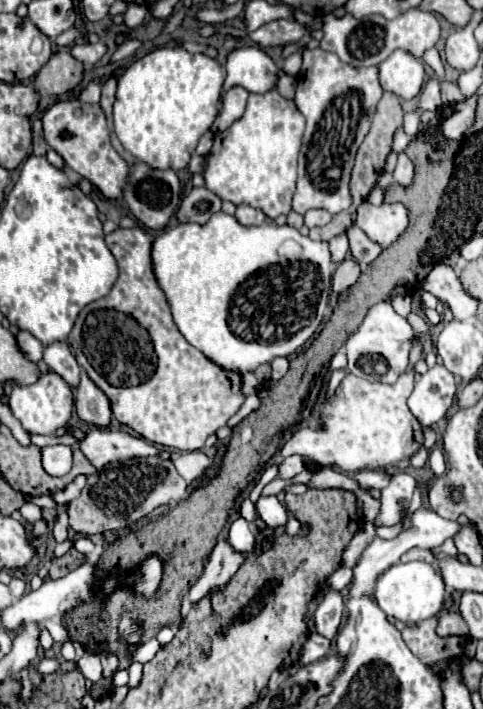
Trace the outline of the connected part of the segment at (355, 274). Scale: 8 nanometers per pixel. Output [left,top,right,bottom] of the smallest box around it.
[332,259,360,303]

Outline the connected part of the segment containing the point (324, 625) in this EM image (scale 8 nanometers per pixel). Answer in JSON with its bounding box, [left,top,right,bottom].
[314,591,344,639]

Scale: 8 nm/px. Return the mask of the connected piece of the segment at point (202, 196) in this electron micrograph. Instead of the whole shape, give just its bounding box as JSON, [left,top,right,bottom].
[176,187,220,223]

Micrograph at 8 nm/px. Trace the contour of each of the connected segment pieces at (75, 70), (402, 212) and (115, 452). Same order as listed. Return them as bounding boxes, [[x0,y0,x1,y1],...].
[[34,51,82,97],[356,201,408,249],[78,429,158,467]]

